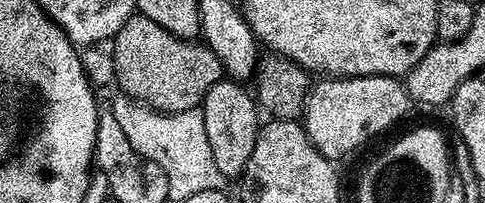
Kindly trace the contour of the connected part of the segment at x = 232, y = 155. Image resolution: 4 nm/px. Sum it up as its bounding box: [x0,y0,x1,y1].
[201,80,261,180]

